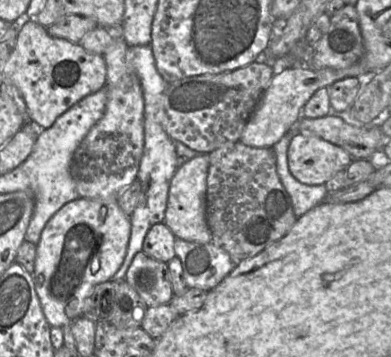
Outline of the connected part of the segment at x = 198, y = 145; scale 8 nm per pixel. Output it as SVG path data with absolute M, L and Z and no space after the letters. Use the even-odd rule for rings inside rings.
M255 60L232 71L186 77L170 83L164 93L163 128L172 140L183 142L198 153L209 154L240 141L249 117L273 76L268 64Z

